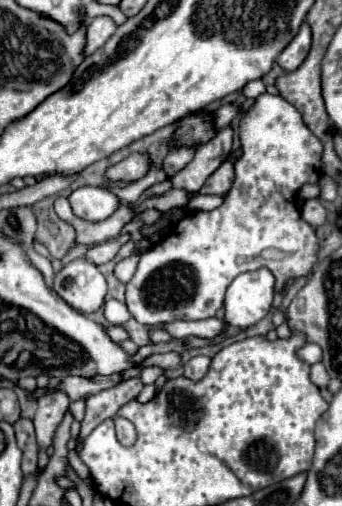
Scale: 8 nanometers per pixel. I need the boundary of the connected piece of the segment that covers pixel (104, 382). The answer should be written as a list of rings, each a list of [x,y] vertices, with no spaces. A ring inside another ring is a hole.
[[[140,368],[128,370],[122,376],[112,376],[112,378],[100,378],[100,376],[96,376],[96,378],[78,378],[78,376],[70,376],[70,378],[64,378],[60,382],[60,390],[64,390],[64,394],[68,394],[70,402],[86,400],[92,394],[98,394],[100,390],[106,390],[106,388],[118,384],[118,380],[122,380],[122,378],[138,378],[138,372],[140,372]]]

